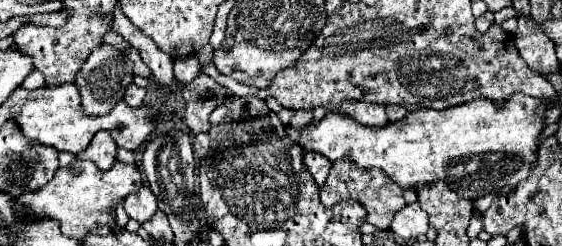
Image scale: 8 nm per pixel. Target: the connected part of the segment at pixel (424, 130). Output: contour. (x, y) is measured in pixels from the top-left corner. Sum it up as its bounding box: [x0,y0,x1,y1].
[299,93,545,201]

